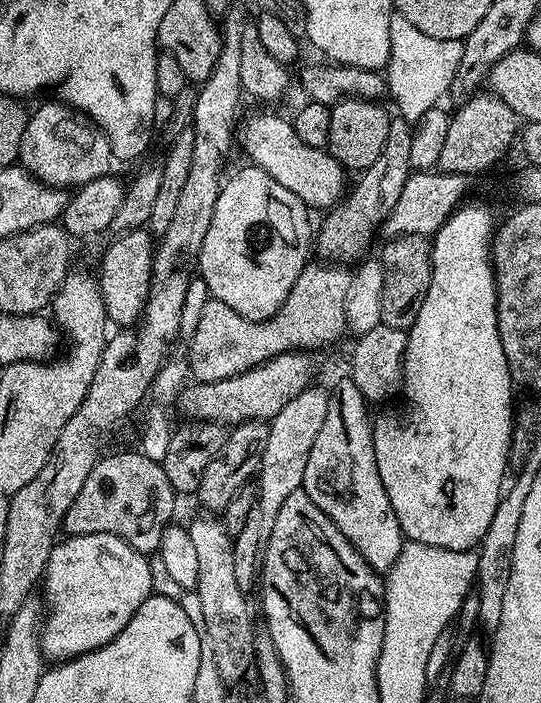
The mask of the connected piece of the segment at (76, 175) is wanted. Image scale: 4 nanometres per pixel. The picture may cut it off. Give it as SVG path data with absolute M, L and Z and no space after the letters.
M63 102L55 103L44 104L36 113L33 111L29 115L28 125L22 134L19 163L26 171L39 178L42 183L51 184L53 188L75 190L81 184L90 182L94 178L109 175L111 168L108 167L114 164L114 157L108 135L79 108L72 108Z

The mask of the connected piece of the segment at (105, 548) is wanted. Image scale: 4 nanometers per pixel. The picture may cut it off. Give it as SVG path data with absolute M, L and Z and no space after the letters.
M109 532L68 536L57 542L42 577L46 615L40 629L40 651L45 657L52 662L73 660L87 652L96 652L106 646L106 642L122 634L122 630L126 630L126 622L134 618L138 606L142 606L142 602L153 595L152 568L148 560L145 553L134 550L125 540Z

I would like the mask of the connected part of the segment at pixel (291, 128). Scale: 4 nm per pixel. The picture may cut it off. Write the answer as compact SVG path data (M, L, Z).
M260 112L248 121L243 121L238 132L238 140L244 143L244 152L252 156L251 163L257 168L266 170L274 182L282 182L290 194L294 194L309 209L333 207L345 195L344 175L346 169L332 157L331 152L306 146L302 138L298 138L296 125L284 116L275 116L272 112Z

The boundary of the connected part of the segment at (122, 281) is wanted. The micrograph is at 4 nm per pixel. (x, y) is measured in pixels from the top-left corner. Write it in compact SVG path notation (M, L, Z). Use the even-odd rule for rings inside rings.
M143 227L119 233L116 241L104 252L100 260L101 272L98 272L100 293L106 306L109 321L116 326L132 326L144 313L144 303L150 290L152 277L152 254L154 237Z

